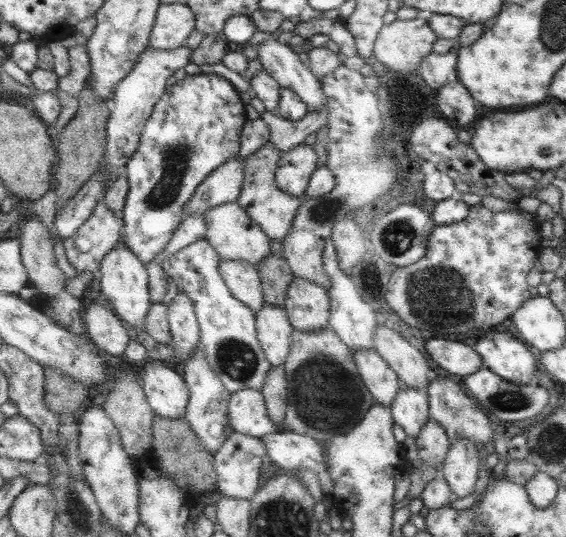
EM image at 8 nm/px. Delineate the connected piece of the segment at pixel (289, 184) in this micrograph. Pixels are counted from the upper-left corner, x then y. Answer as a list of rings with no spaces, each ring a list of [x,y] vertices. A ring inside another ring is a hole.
[[[298,145],[290,153],[281,155],[276,173],[278,187],[301,198],[305,195],[314,172],[318,169],[318,155],[311,145]]]

